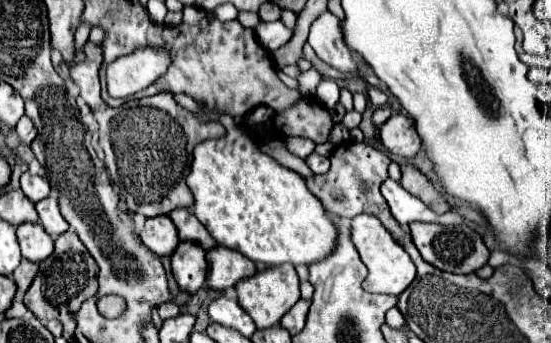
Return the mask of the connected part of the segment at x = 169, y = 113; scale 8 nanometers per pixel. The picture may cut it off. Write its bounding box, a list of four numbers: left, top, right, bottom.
[70,43,226,217]

